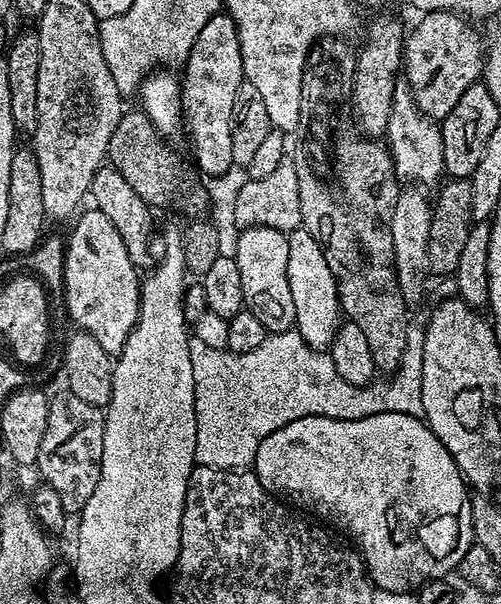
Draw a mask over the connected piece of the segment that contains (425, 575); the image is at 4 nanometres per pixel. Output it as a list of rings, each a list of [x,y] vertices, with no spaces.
[[[387,412],[357,420],[335,420],[325,416],[298,418],[298,422],[290,422],[286,426],[282,426],[282,430],[274,430],[274,434],[262,438],[262,446],[258,446],[254,471],[267,492],[280,498],[287,498],[289,501],[297,500],[298,503],[313,508],[321,516],[321,518],[319,517],[321,521],[329,520],[329,522],[324,522],[331,525],[333,529],[341,528],[341,530],[336,530],[343,533],[359,549],[365,565],[372,570],[375,568],[412,568],[412,576],[416,582],[439,580],[447,577],[449,575],[447,572],[455,573],[459,569],[462,558],[469,547],[469,540],[475,537],[474,526],[472,525],[472,496],[469,485],[461,474],[460,467],[454,462],[450,450],[446,450],[446,446],[442,446],[438,437],[428,429],[427,423],[418,416]]]

